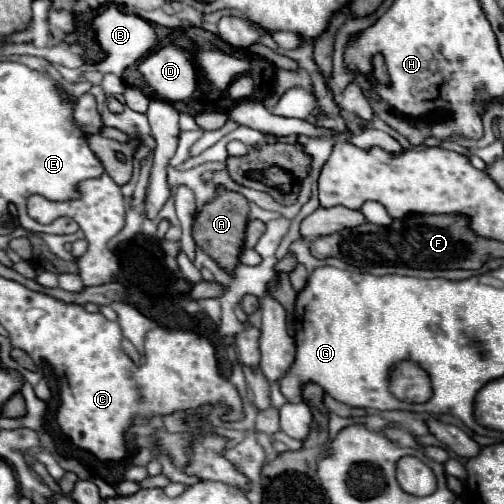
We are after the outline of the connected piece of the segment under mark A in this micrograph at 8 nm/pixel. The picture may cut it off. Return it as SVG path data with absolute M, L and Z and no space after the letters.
M219 190L217 198L205 204L195 222L193 222L193 238L195 242L213 258L221 268L233 270L239 254L243 250L243 240L245 240L245 228L247 228L247 214L249 214L249 202L237 194L237 192L227 192Z

